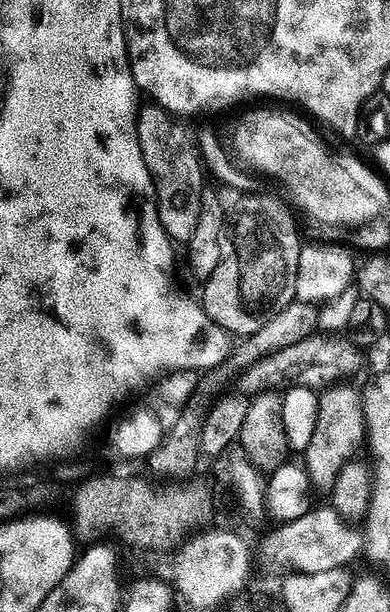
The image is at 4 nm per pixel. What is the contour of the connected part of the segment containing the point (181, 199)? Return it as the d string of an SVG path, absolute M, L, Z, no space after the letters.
M155 103L141 104L136 114L136 130L138 143L142 147L142 159L150 175L152 185L156 189L156 206L158 219L173 242L186 243L194 233L198 224L203 195L206 192L204 177L206 170L201 162L197 148L192 147L188 133L179 125L173 114Z

